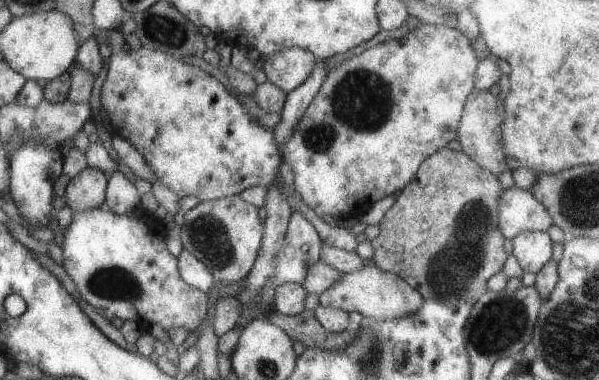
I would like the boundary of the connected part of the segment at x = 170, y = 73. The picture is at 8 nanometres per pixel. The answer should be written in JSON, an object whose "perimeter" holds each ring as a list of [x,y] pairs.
{"perimeter":[[[95,29],[95,36],[104,38],[110,44],[108,64],[105,65],[103,79],[98,85],[98,90],[101,92],[101,108],[104,108],[108,114],[113,133],[126,138],[142,154],[142,158],[154,170],[157,179],[164,186],[170,188],[172,192],[176,192],[178,196],[194,196],[200,201],[239,195],[243,190],[254,186],[263,186],[268,189],[266,204],[264,204],[267,217],[258,258],[247,276],[239,281],[242,288],[237,295],[243,306],[248,306],[250,312],[256,314],[254,319],[264,317],[268,310],[258,312],[256,300],[258,300],[258,294],[260,294],[262,286],[266,284],[266,280],[272,278],[276,272],[278,252],[284,246],[291,214],[294,210],[300,210],[310,222],[317,215],[302,200],[302,197],[294,192],[292,186],[284,185],[280,174],[280,164],[284,160],[282,150],[284,150],[286,139],[292,136],[294,126],[302,120],[304,111],[318,94],[320,86],[329,73],[326,68],[326,60],[316,60],[316,66],[314,66],[310,78],[296,90],[287,93],[287,99],[281,112],[282,120],[278,122],[274,130],[268,130],[268,128],[260,126],[250,116],[250,112],[244,108],[244,104],[234,94],[230,94],[224,84],[200,67],[164,54],[160,50],[150,50],[143,45],[137,51],[123,49],[124,39],[121,30],[112,32],[112,30]]]}

